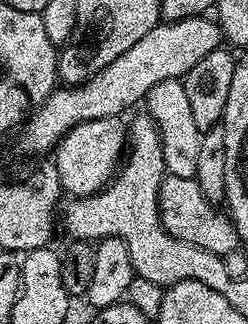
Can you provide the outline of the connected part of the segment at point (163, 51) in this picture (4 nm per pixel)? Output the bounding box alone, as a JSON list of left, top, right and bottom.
[22,16,224,156]

